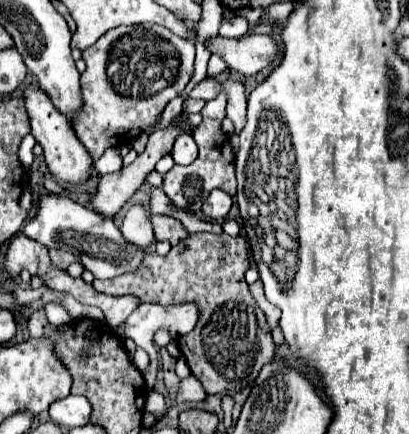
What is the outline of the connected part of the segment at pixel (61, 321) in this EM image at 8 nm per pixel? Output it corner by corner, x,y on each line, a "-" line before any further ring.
47,303
44,311
48,321
52,325
54,326
69,325
75,321
75,319
73,319
61,305
56,305
56,308
51,307
53,307
53,305

